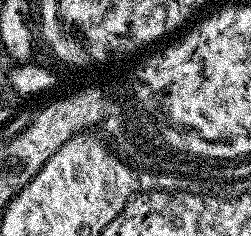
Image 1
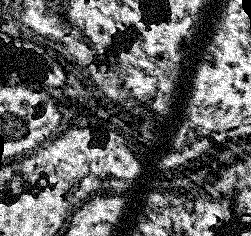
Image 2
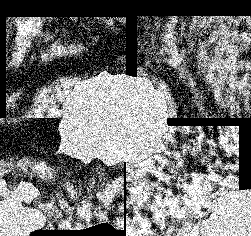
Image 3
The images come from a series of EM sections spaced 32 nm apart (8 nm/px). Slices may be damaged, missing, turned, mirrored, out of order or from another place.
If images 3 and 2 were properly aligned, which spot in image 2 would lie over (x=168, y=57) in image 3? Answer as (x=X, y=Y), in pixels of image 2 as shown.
(x=31, y=24)

